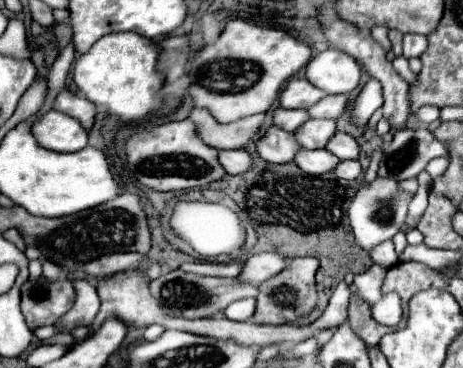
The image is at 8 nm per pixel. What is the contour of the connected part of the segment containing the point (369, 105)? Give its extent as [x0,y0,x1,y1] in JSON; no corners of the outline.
[350,79,382,127]

